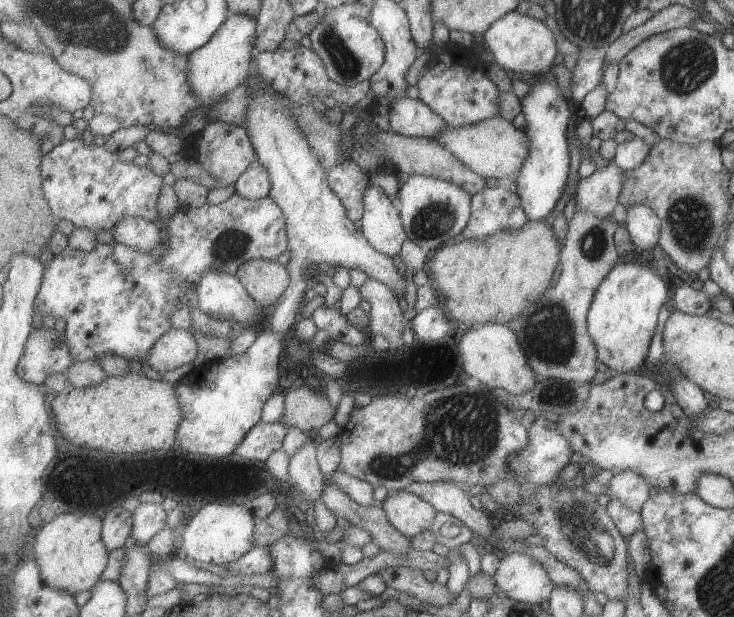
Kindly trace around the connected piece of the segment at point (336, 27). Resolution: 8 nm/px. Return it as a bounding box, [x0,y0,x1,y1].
[310,3,387,87]

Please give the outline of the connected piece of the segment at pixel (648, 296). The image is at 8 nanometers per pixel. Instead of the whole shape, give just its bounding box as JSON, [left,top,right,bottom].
[587,255,668,374]

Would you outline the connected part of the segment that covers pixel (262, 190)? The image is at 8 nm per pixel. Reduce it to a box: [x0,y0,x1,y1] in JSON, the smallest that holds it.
[234,160,272,200]

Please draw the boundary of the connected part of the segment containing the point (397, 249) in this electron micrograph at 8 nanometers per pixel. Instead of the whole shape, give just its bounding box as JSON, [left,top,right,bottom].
[363,185,408,256]

